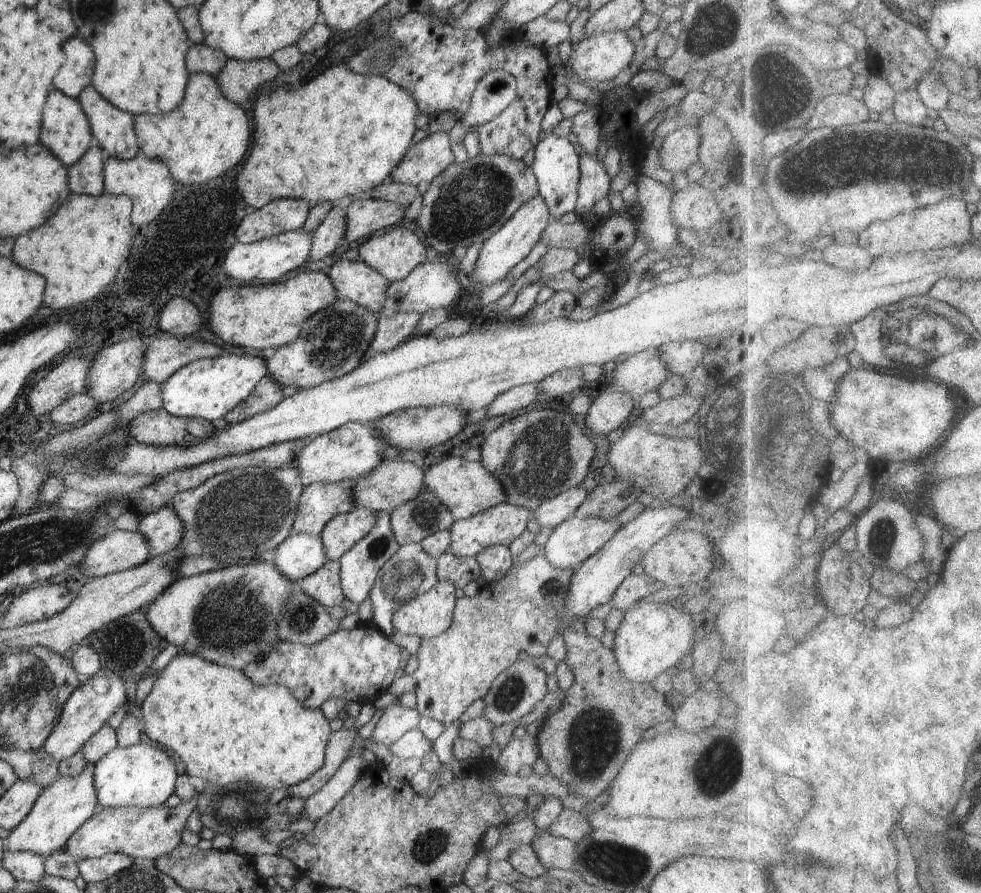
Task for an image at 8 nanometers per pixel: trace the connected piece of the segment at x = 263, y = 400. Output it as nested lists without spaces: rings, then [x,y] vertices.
[[[266,375],[256,384],[252,394],[228,412],[224,419],[229,425],[242,422],[255,414],[274,408],[283,398],[282,387],[270,375]]]

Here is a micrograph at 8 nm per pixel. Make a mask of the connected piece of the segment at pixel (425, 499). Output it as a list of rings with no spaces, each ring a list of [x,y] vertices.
[[[420,491],[390,514],[392,532],[399,545],[419,543],[435,532],[450,529],[456,520],[430,491]]]

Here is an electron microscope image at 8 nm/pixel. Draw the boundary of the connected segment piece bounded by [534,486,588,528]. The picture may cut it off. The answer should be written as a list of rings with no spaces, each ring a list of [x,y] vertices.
[[[573,486],[558,496],[544,501],[535,510],[534,517],[540,527],[552,527],[564,522],[588,498],[588,492],[582,486]]]

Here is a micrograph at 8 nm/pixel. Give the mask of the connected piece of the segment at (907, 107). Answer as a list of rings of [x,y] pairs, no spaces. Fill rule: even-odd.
[[[910,89],[897,93],[894,113],[900,122],[908,123],[909,125],[926,125],[930,126],[929,106],[924,102],[923,96],[918,89]]]

